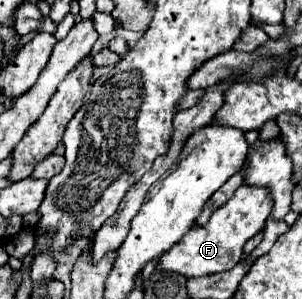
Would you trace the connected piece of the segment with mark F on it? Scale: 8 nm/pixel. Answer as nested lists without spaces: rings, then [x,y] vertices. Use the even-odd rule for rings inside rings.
[[[239,186],[231,200],[217,208],[205,226],[193,226],[171,250],[163,254],[157,270],[177,272],[185,278],[207,276],[223,270],[231,270],[239,264],[239,256],[243,254],[243,244],[255,234],[265,230],[265,220],[269,218],[273,208],[273,198],[269,188],[265,186]]]

